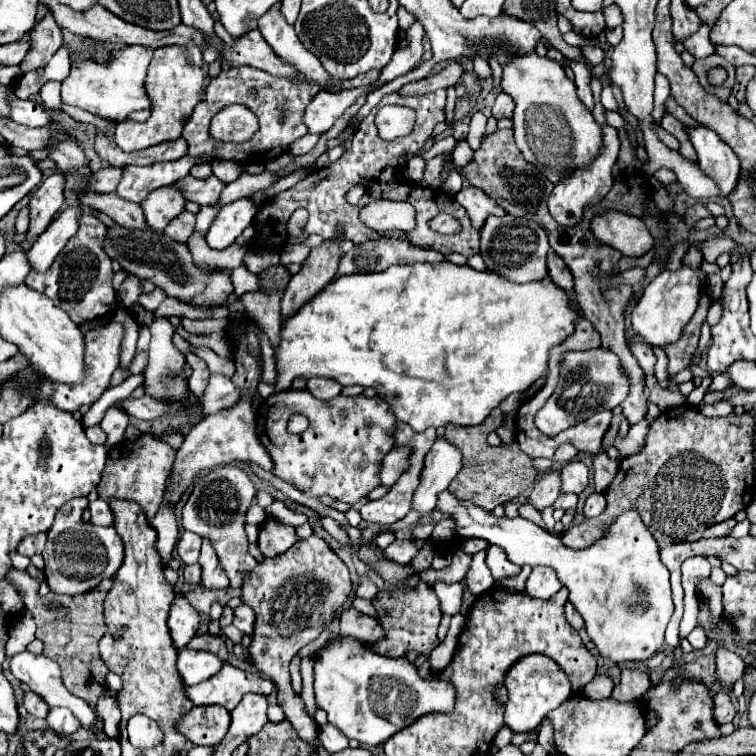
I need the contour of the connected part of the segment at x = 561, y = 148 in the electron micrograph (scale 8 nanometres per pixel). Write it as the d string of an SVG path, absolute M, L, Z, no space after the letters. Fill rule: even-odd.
M537 54L519 56L503 66L501 90L515 100L513 132L517 148L523 152L525 160L535 164L553 184L557 184L563 174L573 172L579 164L589 164L589 160L597 156L601 126L577 98L575 84L567 78L565 68L559 62Z

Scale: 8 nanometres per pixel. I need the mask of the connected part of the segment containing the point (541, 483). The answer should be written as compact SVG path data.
M551 470L535 482L529 500L537 510L543 510L551 506L559 494L561 494L561 470Z

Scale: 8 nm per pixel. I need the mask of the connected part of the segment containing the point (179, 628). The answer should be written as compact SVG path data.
M177 596L171 604L169 612L169 630L173 644L181 650L197 632L199 628L199 612L189 604L185 596Z

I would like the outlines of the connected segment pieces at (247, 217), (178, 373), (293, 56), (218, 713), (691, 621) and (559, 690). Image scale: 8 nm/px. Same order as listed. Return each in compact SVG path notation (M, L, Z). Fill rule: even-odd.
M241 198L237 202L223 206L215 222L211 224L209 232L205 234L207 244L215 250L223 250L229 244L233 244L235 238L253 222L257 208L259 206L253 198Z
M157 318L149 328L149 366L143 372L147 394L167 400L181 400L189 388L183 376L185 356L171 342L175 330L167 318Z
M275 4L265 16L259 20L259 30L267 44L273 48L273 52L289 66L293 66L297 72L305 74L313 82L317 82L327 92L341 92L343 88L333 84L333 76L323 68L321 60L313 56L297 38L291 24L285 22L285 18L279 12L281 4Z
M195 706L179 720L179 732L197 746L217 746L231 724L231 714L223 706Z
M691 556L683 562L683 588L685 588L685 614L679 628L679 642L689 636L689 632L697 626L697 584L703 578L709 578L711 564L705 556Z
M533 654L521 658L505 676L505 688L509 692L509 700L505 704L505 724L513 732L529 732L535 730L541 720L557 706L561 706L571 696L571 684L561 672L559 664L549 660L547 656Z

